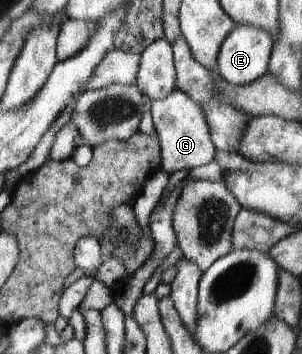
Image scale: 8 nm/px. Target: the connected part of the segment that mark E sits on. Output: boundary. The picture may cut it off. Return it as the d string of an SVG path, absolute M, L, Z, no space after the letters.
M238 24L226 37L219 50L219 55L216 59L218 61L217 71L219 75L231 85L250 85L250 83L260 79L267 73L267 64L270 60L274 43L275 41L268 31L255 26Z

